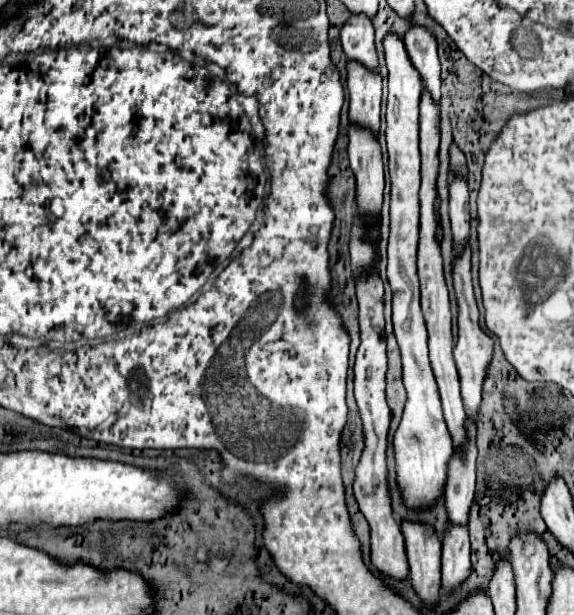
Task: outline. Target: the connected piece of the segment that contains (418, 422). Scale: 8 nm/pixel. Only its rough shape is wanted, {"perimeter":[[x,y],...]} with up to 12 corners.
{"perimeter":[[389,33],[387,281],[407,403],[409,509],[445,489],[453,441],[419,305],[419,73]]}

